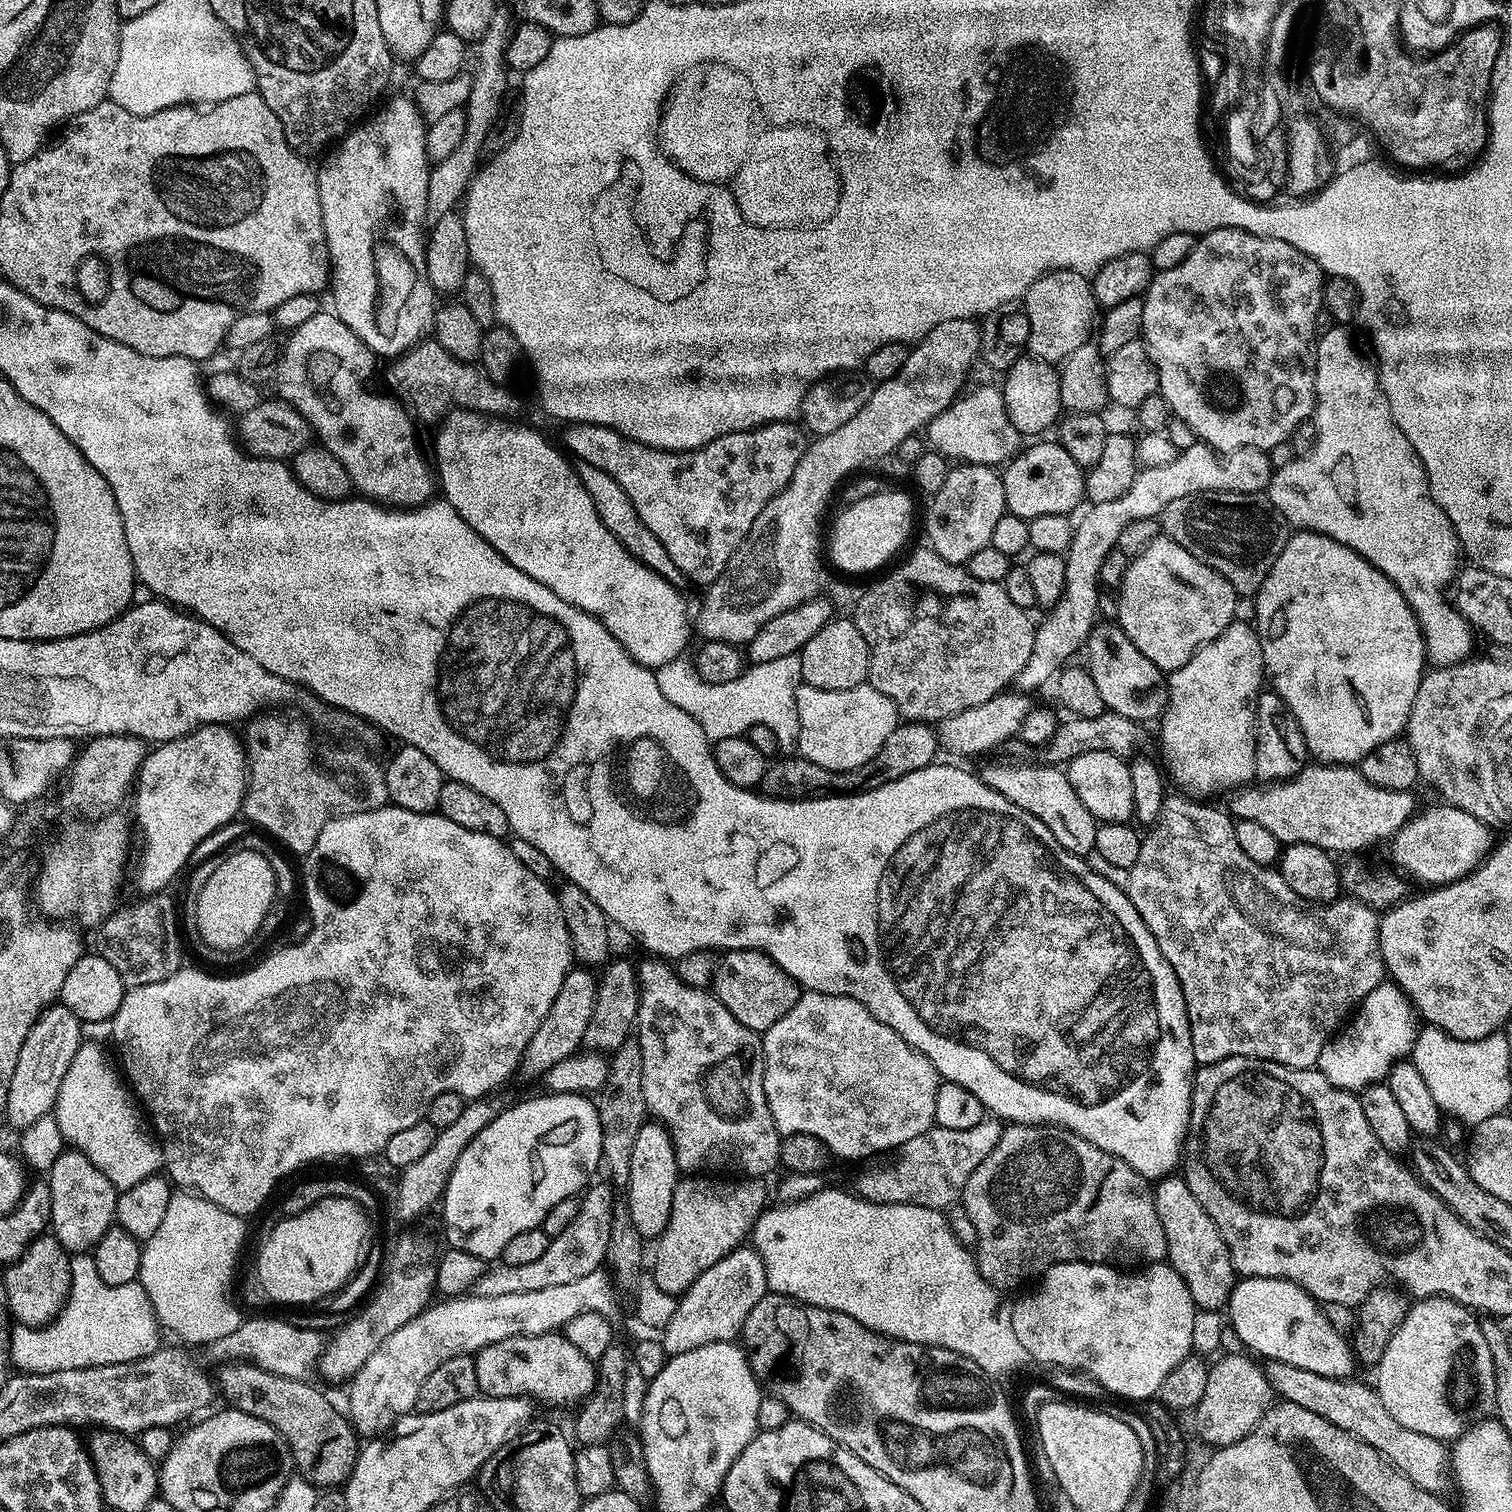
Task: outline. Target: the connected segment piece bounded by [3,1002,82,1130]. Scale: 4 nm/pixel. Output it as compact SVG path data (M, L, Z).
M53 1002L45 1008L40 1017L30 1026L26 1042L18 1054L18 1066L14 1066L14 1078L10 1078L10 1094L6 1094L6 1114L3 1119L19 1130L27 1130L38 1118L49 1115L56 1107L58 1090L74 1054L78 1054L82 1043L80 1037L82 1021L64 1004Z

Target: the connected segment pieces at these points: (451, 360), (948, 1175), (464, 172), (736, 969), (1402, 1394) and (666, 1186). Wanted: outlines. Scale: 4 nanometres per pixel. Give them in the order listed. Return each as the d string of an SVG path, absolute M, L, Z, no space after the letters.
M434 338L421 340L389 364L392 364L388 368L391 395L399 400L417 421L425 420L426 423L436 426L453 410L512 418L520 408L519 398L507 388L507 383L489 376L479 363L459 360Z
M986 1118L967 1130L933 1126L926 1134L918 1134L918 1138L910 1138L910 1142L903 1144L898 1149L900 1157L893 1164L872 1168L858 1177L855 1191L875 1204L909 1204L947 1210L963 1197L970 1174L974 1174L974 1170L986 1162L990 1150L998 1146L1001 1131L1001 1121L996 1118Z
M498 14L494 18L490 30L486 30L484 37L478 42L480 61L477 62L476 72L474 71L472 76L472 89L466 105L467 122L464 138L458 146L458 150L454 154L450 154L450 158L435 161L431 165L426 190L425 225L431 226L440 221L465 199L472 177L478 171L478 165L482 160L483 142L486 140L487 131L490 130L492 123L502 111L500 99L503 98L504 91L508 88L509 73L506 71L504 63L504 47L508 44L509 35L510 24L504 21L503 15Z
M734 948L725 951L716 965L716 975L712 977L711 991L750 1030L764 1033L774 1026L782 1014L786 1014L798 1002L802 991L799 984L782 966L778 966L762 951L755 948Z
M1409 1307L1408 1313L1404 1315L1403 1322L1400 1323L1398 1330L1390 1338L1390 1342L1386 1346L1384 1353L1380 1355L1380 1363L1375 1365L1374 1368L1374 1372L1376 1372L1374 1387L1382 1398L1382 1406L1386 1406L1386 1410L1390 1410L1390 1414L1394 1414L1396 1421L1402 1422L1402 1426L1406 1426L1406 1430L1418 1430L1418 1434L1426 1434L1435 1440L1455 1442L1468 1429L1475 1427L1481 1421L1489 1419L1495 1413L1496 1367L1494 1366L1494 1358L1490 1354L1490 1346L1486 1346L1486 1338L1482 1334L1480 1325L1481 1321L1468 1310L1465 1310L1461 1316L1416 1316L1414 1309Z
M645 1122L642 1130L638 1130L638 1138L634 1138L634 1150L628 1153L626 1171L628 1171L626 1199L630 1218L634 1218L634 1226L638 1226L641 1236L659 1237L666 1222L670 1222L670 1206L674 1202L676 1181L682 1176L676 1161L672 1136L662 1123Z

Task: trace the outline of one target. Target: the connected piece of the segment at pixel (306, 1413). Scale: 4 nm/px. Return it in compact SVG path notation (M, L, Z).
M228 1362L217 1374L218 1392L225 1396L233 1408L242 1414L254 1414L262 1422L270 1422L278 1434L290 1446L295 1471L305 1481L320 1490L335 1489L348 1480L355 1468L358 1453L358 1433L349 1417L340 1412L307 1379L295 1380L270 1370L262 1370L257 1364Z

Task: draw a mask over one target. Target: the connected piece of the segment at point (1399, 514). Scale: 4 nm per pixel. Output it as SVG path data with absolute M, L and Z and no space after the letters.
M1335 326L1316 341L1316 445L1309 456L1295 457L1288 466L1273 471L1266 489L1267 498L1293 529L1322 532L1350 546L1350 550L1382 570L1382 574L1402 590L1406 602L1415 610L1424 631L1427 659L1436 666L1460 664L1473 655L1474 632L1446 601L1445 595L1442 596L1462 560L1460 540L1430 494L1426 470L1414 446L1410 446L1406 434L1398 430L1390 414L1390 402L1386 402L1380 389L1377 369L1364 361L1348 331L1347 327Z

